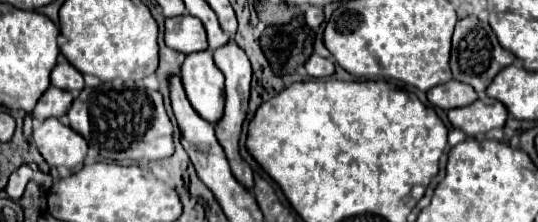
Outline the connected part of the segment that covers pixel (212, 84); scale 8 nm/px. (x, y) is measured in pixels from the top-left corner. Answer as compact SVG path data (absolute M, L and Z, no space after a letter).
M209 49L187 55L181 65L181 79L193 109L209 123L219 123L225 105L223 75Z

